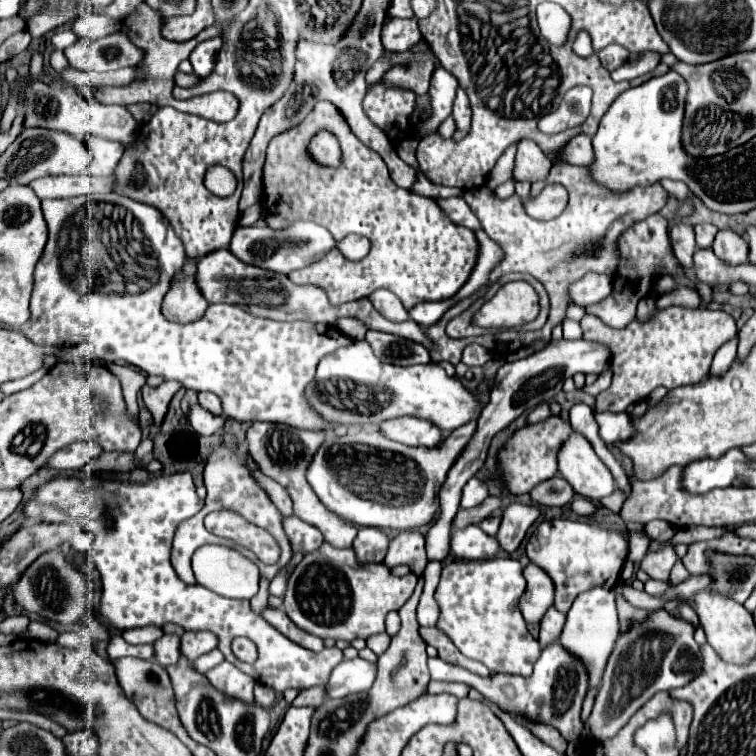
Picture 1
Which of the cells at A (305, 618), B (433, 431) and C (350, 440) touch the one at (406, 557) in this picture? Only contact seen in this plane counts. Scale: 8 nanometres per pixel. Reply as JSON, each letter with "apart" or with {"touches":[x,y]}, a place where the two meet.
{"A":{"touches":[387,566]},"B":"apart","C":{"touches":[407,529]}}

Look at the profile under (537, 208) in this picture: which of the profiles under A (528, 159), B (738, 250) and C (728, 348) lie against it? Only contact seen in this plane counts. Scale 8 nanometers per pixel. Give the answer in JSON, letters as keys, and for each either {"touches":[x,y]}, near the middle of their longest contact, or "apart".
{"A":{"touches":[524,181]},"B":"apart","C":"apart"}

